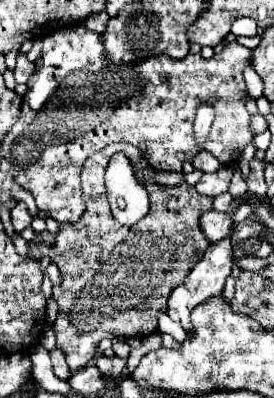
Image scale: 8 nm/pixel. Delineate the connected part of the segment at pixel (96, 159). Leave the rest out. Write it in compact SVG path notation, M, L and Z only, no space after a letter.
M118 142L110 144L104 150L92 154L82 166L82 198L86 202L86 210L76 224L60 224L56 232L56 242L52 246L40 242L36 244L36 252L32 242L28 242L28 258L42 260L50 258L52 264L58 266L62 274L62 286L54 286L54 300L58 302L58 316L54 320L54 332L58 340L58 348L64 352L66 362L72 372L86 366L94 354L98 352L98 342L102 338L144 338L158 332L158 314L166 312L166 302L170 292L184 284L186 276L190 274L192 266L202 258L204 250L208 248L208 238L198 228L198 218L212 208L212 198L200 196L192 186L186 182L182 186L164 188L158 184L146 182L146 190L150 194L150 212L144 220L136 222L134 226L116 230L116 222L110 214L110 204L106 200L104 188L104 168L108 166L110 158L122 152L130 160L136 160L136 168L142 166L140 152L136 146Z

